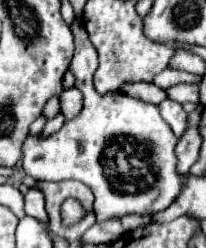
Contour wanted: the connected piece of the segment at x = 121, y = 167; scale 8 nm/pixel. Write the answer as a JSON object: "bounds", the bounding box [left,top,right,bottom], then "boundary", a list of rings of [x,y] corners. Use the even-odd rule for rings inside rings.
{"bounds":[23,23,183,223],"boundary":[[[81,23],[71,25],[71,31],[75,37],[75,55],[69,69],[75,75],[75,87],[83,93],[83,111],[47,139],[39,135],[27,137],[23,143],[23,169],[39,181],[79,179],[89,185],[95,195],[97,223],[133,213],[153,217],[153,213],[169,207],[183,187],[183,177],[175,169],[177,137],[161,117],[159,105],[125,93],[99,95],[93,89],[93,63],[97,63],[97,53]]]}

